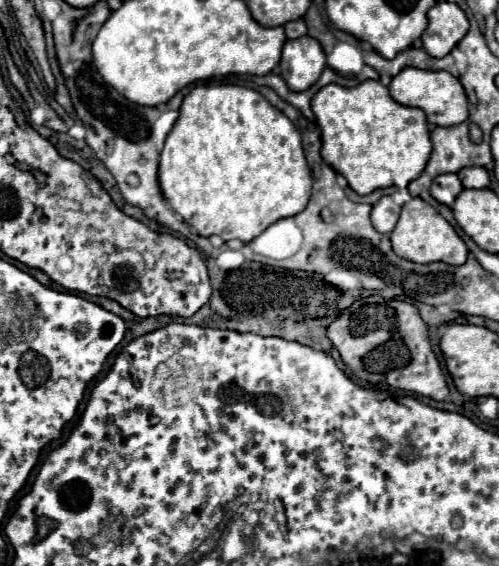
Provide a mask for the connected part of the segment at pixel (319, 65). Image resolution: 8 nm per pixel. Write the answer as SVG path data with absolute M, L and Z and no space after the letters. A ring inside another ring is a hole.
M311 36L287 40L279 68L287 86L295 92L303 92L319 80L325 68L325 52Z

